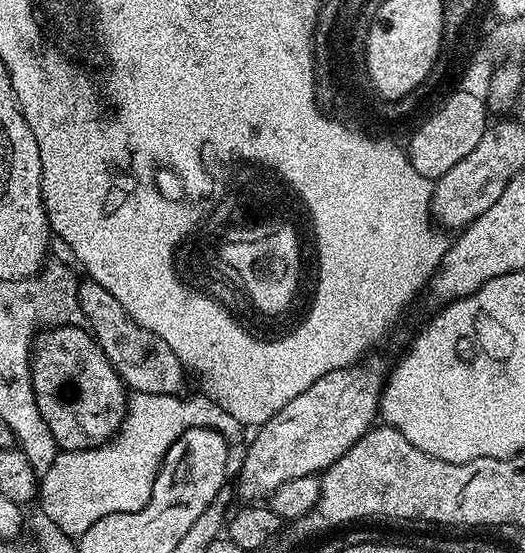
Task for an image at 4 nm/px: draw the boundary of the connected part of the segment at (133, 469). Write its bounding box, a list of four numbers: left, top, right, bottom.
[40,392,244,536]

